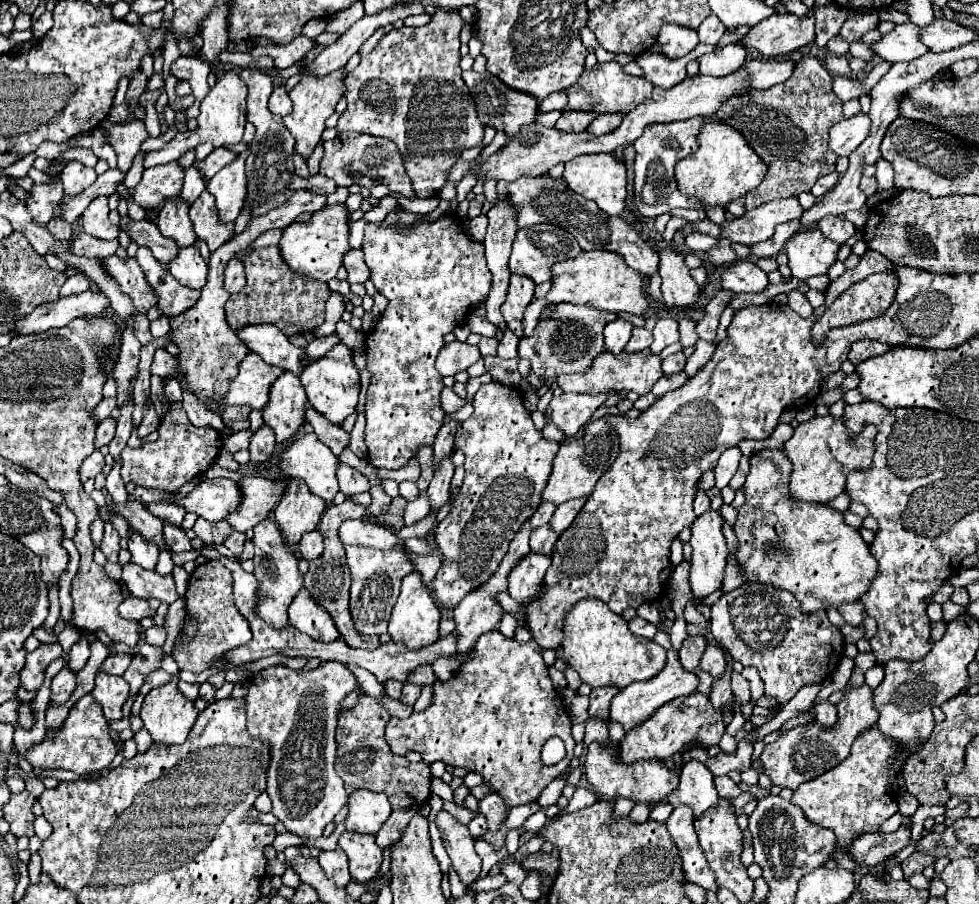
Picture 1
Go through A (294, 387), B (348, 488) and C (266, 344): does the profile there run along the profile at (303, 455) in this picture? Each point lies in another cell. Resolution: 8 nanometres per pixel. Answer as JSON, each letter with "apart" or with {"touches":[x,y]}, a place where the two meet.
{"A":{"touches":[291,438]},"B":{"touches":[336,476]},"C":"apart"}

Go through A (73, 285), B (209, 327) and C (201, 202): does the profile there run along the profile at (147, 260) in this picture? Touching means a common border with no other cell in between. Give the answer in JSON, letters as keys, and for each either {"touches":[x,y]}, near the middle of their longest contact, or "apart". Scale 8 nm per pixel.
{"A":"apart","B":{"touches":[187,308]},"C":"apart"}

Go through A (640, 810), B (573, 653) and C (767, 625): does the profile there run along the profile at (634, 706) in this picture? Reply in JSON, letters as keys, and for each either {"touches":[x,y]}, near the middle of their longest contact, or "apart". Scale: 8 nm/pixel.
{"A":"apart","B":{"touches":[649,678]},"C":"apart"}

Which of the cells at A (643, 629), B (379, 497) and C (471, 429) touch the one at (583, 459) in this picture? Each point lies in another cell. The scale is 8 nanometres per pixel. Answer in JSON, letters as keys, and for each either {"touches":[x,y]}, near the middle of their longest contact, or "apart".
{"A":"apart","B":"apart","C":{"touches":[549,474]}}

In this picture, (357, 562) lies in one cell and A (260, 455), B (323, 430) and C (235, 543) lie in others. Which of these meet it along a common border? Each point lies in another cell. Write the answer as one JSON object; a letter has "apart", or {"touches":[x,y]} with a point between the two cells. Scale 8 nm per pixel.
{"A":"apart","B":"apart","C":"apart"}

